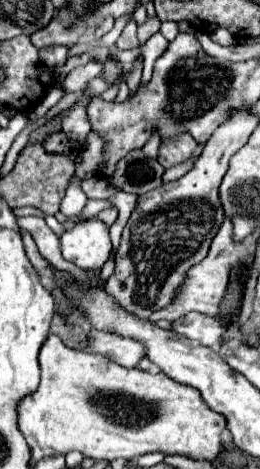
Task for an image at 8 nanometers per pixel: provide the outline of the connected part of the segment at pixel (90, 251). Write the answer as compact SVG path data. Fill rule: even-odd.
M99 218L77 222L61 236L61 252L65 260L85 270L101 268L111 254L109 228Z

